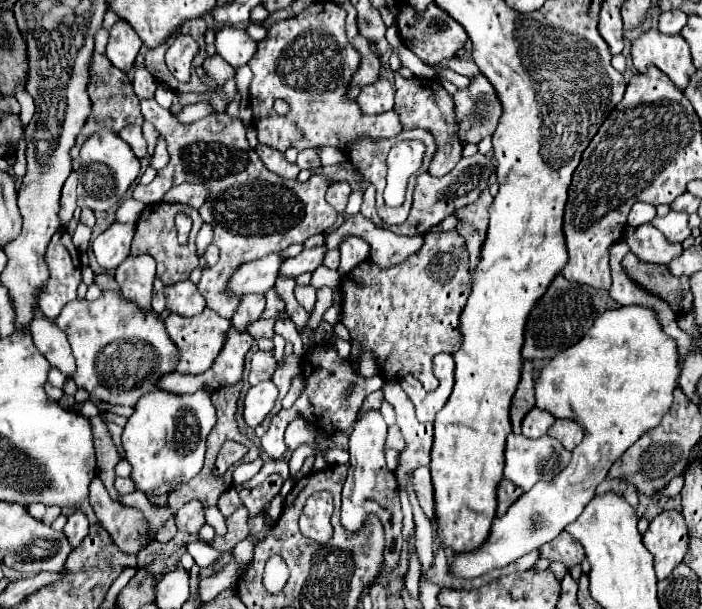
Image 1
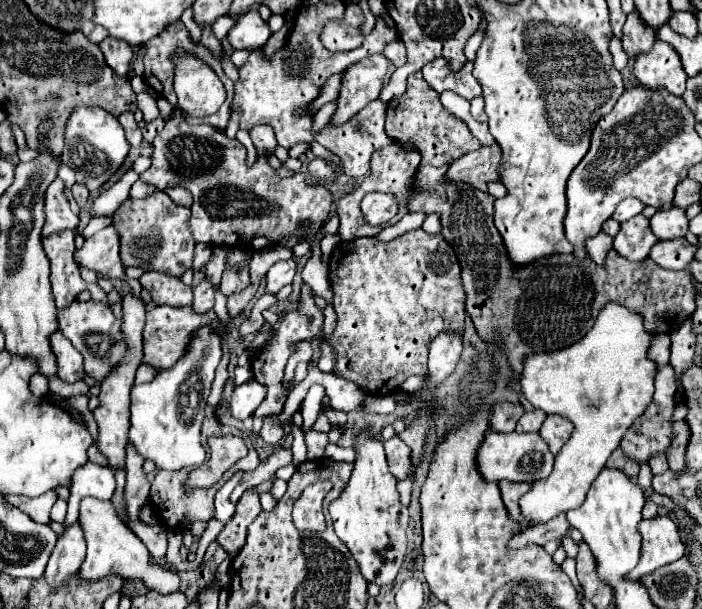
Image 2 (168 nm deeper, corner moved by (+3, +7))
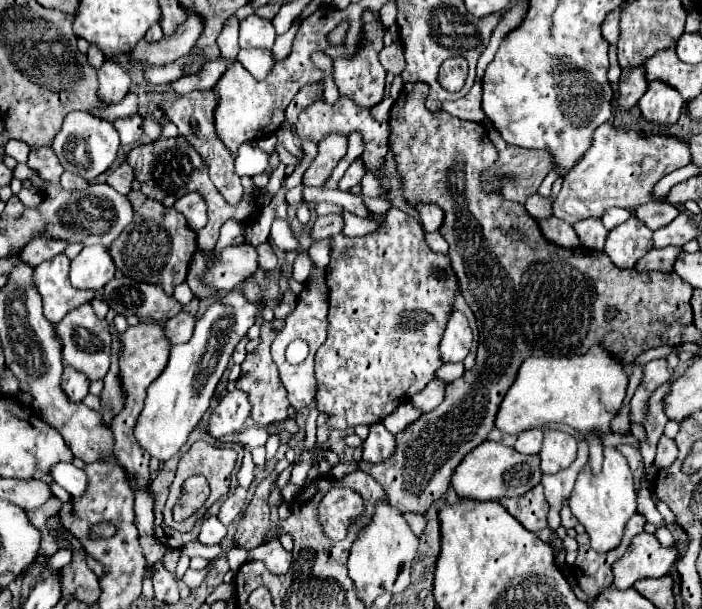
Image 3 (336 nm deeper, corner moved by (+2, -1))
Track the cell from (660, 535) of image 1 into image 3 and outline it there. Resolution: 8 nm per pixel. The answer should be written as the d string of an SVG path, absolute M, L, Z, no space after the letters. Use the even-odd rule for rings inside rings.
M637 534L627 552L613 564L613 584L619 590L631 588L641 578L661 578L679 558L677 548L665 548L653 534Z

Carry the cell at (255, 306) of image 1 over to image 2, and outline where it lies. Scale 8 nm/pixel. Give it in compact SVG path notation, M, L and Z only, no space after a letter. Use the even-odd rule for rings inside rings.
M226 270L222 276L222 294L230 296L236 292L242 292L250 286L250 276L248 270Z

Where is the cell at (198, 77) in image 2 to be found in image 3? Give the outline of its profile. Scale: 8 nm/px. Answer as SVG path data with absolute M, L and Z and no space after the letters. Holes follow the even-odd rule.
M179 136L179 138L169 138L169 140L157 140L157 142L151 142L151 144L145 144L145 146L137 146L137 148L133 148L127 156L125 156L125 162L133 168L133 172L135 172L135 178L141 182L141 192L147 196L147 198L153 198L153 200L159 200L161 204L173 204L181 194L187 194L187 192L199 192L203 198L205 198L205 202L207 202L207 208L209 208L209 222L207 222L207 226L197 234L197 244L199 246L203 246L203 248L207 248L207 250L211 250L213 246L215 246L215 242L217 242L217 236L219 236L219 228L223 226L223 222L227 220L227 218L235 218L237 222L241 222L241 224L247 224L247 222L253 222L255 220L255 216L257 216L257 206L253 206L253 204L247 204L245 200L241 200L237 206L229 206L223 198L221 198L221 194L217 192L217 188L213 186L213 182L209 180L209 174L207 174L207 168L205 168L205 162L201 160L201 156L195 152L195 148L193 146L189 146L189 142L183 138L183 136ZM191 168L205 168L205 170L201 170L201 172L195 172L195 176L185 176L185 174L189 174L189 170Z

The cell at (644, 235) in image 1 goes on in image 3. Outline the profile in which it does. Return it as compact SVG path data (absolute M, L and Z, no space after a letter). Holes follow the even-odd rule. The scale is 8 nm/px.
M635 216L609 232L603 252L617 268L633 268L637 258L653 248L653 230L649 230Z

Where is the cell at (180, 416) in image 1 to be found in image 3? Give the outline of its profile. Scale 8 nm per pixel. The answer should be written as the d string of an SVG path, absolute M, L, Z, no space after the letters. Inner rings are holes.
M229 292L219 302L211 304L201 318L197 318L195 332L189 342L171 348L169 366L165 368L165 374L161 374L157 382L149 386L145 408L135 424L135 438L151 456L165 462L173 458L179 452L179 448L187 442L191 430L197 426L197 422L209 408L209 400L213 398L215 386L223 376L235 346L255 324L255 314L257 308L251 302L247 302L243 294ZM211 356L213 372L209 370Z

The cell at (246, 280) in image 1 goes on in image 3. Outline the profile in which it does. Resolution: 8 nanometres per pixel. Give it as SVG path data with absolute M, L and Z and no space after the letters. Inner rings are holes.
M187 312L177 314L175 318L169 318L165 322L165 336L169 338L169 344L183 344L191 338L195 326L195 318Z

